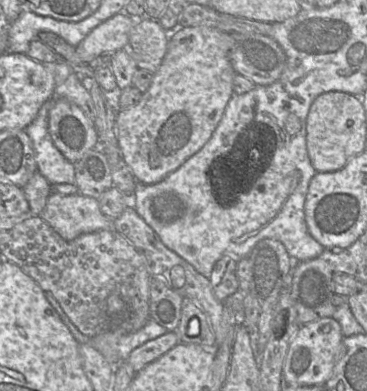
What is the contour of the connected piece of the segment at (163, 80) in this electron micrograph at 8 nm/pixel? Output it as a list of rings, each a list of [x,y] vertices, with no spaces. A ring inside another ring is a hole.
[[[210,26],[178,27],[170,32],[166,54],[154,73],[151,86],[136,106],[121,109],[117,115],[118,144],[124,161],[138,182],[146,185],[161,182],[211,138],[234,94],[235,71],[229,59],[231,46],[229,33]]]

